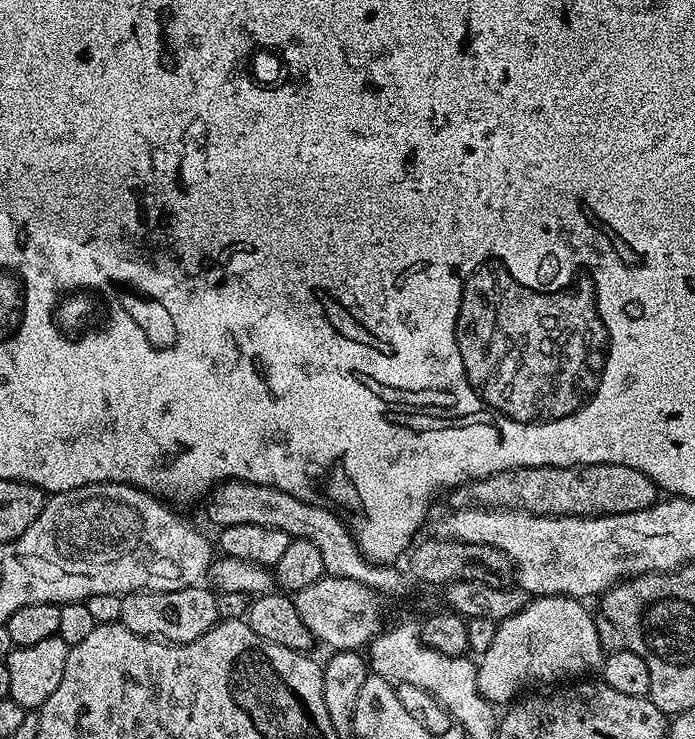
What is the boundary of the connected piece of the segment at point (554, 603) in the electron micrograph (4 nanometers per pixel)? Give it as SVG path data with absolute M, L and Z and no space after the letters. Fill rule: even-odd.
M537 596L529 599L528 604L518 614L499 621L496 625L494 642L484 656L479 657L476 664L476 681L478 690L493 706L504 706L510 698L521 695L531 684L540 686L556 686L563 676L568 678L584 678L587 672L592 672L604 663L606 653L600 649L596 620L583 608L579 599L570 596Z

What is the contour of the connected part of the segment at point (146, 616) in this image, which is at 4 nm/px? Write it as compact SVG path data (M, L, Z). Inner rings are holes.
M193 586L169 592L130 592L122 599L119 623L136 636L163 640L169 644L194 642L194 638L202 638L202 634L206 634L206 630L213 628L221 619L217 593L211 587L204 587Z

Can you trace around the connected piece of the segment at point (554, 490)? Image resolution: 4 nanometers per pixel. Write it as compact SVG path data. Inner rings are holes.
M575 464L569 468L562 466L522 466L514 470L502 470L486 478L471 480L457 488L449 488L448 508L509 508L519 512L529 512L539 516L613 516L646 510L657 503L658 489L655 482L646 478L642 470L621 464Z

